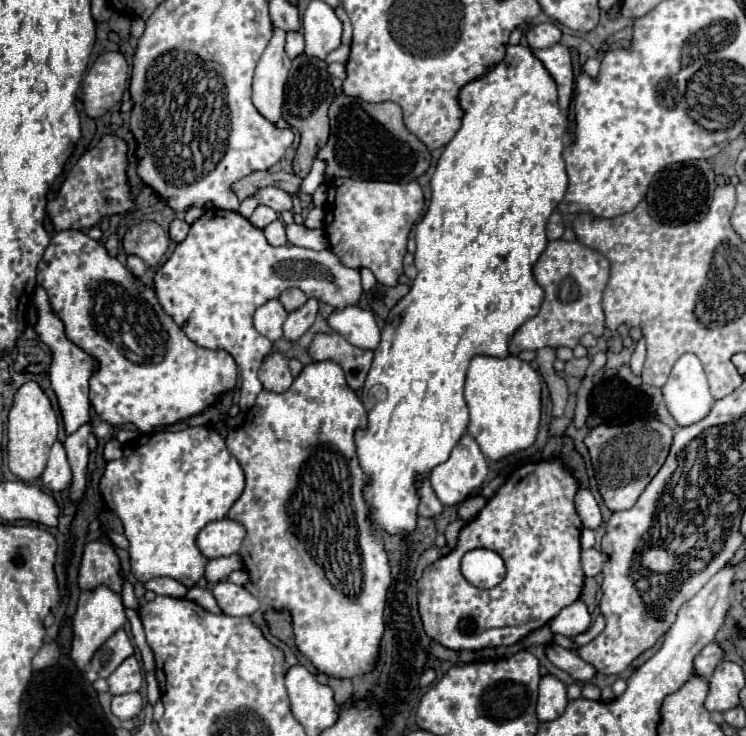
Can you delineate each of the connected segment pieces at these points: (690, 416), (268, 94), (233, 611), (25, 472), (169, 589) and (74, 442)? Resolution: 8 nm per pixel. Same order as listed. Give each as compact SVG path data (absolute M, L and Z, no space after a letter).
M686 353L676 361L662 393L678 425L688 425L704 419L714 403L700 359L694 353Z
M274 29L274 35L254 73L252 103L270 123L278 123L284 103L284 85L290 65L290 57L284 51L284 37L286 31Z
M230 581L216 583L212 593L214 593L220 609L224 611L224 615L242 617L242 615L252 615L254 611L260 609L260 601L254 595L250 595L244 587L234 585Z
M36 381L24 383L14 395L14 403L8 415L8 467L10 471L24 481L38 479L46 467L46 459L48 459L52 443L56 441L56 433L58 433L58 421L56 421L56 413L50 405L48 395L42 391L42 387Z
M170 577L152 579L152 581L146 583L146 589L154 591L156 595L168 595L168 597L184 597L186 591L188 591L180 581L170 579Z
M84 423L78 431L70 433L64 441L64 447L66 447L66 455L68 455L68 461L70 461L70 467L72 467L72 473L74 473L74 479L72 479L72 487L70 487L70 499L72 501L78 501L88 486L88 446L87 439L90 435L92 427L90 423Z

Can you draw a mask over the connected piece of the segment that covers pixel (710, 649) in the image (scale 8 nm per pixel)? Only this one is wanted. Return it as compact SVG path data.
M712 641L712 643L706 645L706 647L698 653L698 657L694 659L694 671L696 671L698 675L702 675L702 677L708 679L708 677L714 673L714 669L722 663L722 659L724 659L724 649L720 647L720 643Z

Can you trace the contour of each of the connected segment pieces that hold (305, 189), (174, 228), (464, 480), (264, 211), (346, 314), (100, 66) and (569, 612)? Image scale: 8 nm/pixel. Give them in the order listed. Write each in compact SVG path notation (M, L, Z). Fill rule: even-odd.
M314 159L314 165L312 165L312 171L308 173L308 177L302 181L300 185L300 191L302 193L314 193L322 183L326 183L328 177L326 177L326 161L324 159Z
M174 219L172 223L170 223L170 237L172 237L172 241L182 241L184 237L186 237L186 233L188 233L188 229L190 229L190 225L186 223L186 221L182 221L182 219Z
M462 435L446 463L430 471L430 483L442 505L462 503L488 475L488 461L472 435Z
M258 207L254 213L252 213L252 217L250 217L250 221L258 227L258 229L264 229L268 223L272 223L272 221L276 221L278 219L278 215L270 209L270 207Z
M346 307L328 317L328 325L360 349L376 349L380 343L380 329L374 315L360 307Z
M122 51L102 53L82 81L86 115L96 119L122 101L128 87L128 63Z
M582 599L574 601L572 605L564 607L552 621L550 621L550 629L554 633L560 633L560 635L566 635L566 637L572 637L572 635L578 635L578 633L584 633L588 631L592 625L592 617L588 613L588 607Z

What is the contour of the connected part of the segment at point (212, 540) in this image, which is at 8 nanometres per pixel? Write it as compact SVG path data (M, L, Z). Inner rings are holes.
M226 517L220 521L208 523L198 533L198 549L208 559L234 555L234 553L238 553L244 537L246 537L244 525Z

